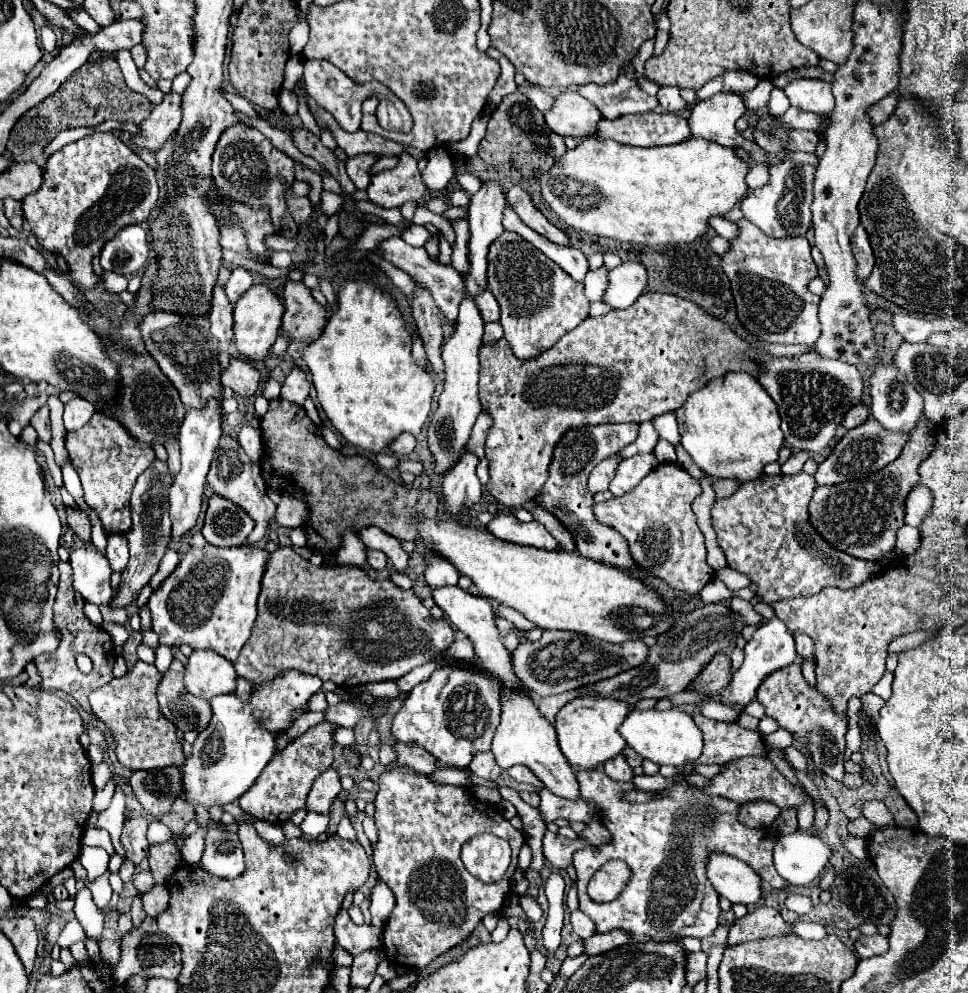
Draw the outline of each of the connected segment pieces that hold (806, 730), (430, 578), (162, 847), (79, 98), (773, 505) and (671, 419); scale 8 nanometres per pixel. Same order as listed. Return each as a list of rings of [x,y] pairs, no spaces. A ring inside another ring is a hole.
[[[788,665],[784,669],[778,669],[770,677],[764,679],[764,683],[758,687],[756,699],[766,707],[766,715],[776,719],[778,725],[786,731],[790,731],[796,739],[802,741],[810,749],[814,765],[828,777],[842,781],[844,779],[844,735],[848,731],[848,721],[844,717],[838,717],[830,703],[824,701],[824,697],[818,693],[818,689],[810,689],[800,673],[800,665]]]
[[[430,557],[428,567],[424,571],[428,587],[444,587],[444,585],[458,585],[460,573],[456,571],[454,565],[448,565],[446,559],[440,557]]]
[[[171,840],[149,846],[148,861],[150,861],[150,873],[154,877],[154,883],[166,883],[172,877],[172,873],[176,871],[178,849],[174,842],[176,841]]]
[[[112,57],[98,59],[96,63],[82,65],[76,73],[72,73],[72,77],[68,77],[68,81],[64,81],[64,85],[60,85],[56,93],[46,97],[44,103],[26,111],[12,127],[6,149],[12,153],[16,163],[34,161],[36,165],[44,167],[42,149],[56,137],[56,133],[72,127],[94,127],[108,119],[114,119],[118,123],[140,123],[144,121],[144,117],[148,117],[150,109],[152,103],[144,95],[134,93],[126,87],[120,67]]]
[[[804,471],[794,477],[762,475],[756,481],[748,481],[740,485],[732,497],[726,497],[712,505],[712,527],[716,529],[718,545],[726,555],[728,567],[736,569],[738,573],[744,573],[752,583],[758,585],[758,597],[760,597],[760,603],[764,605],[772,607],[782,599],[810,597],[820,593],[820,589],[824,587],[852,589],[884,573],[884,565],[880,563],[850,557],[848,553],[834,549],[832,545],[828,545],[828,541],[824,541],[824,537],[820,537],[816,527],[810,525],[808,505],[812,501],[814,487],[816,487],[814,475],[808,475]]]
[[[674,413],[660,415],[660,417],[656,417],[652,423],[654,423],[656,433],[658,433],[660,439],[666,439],[666,441],[670,441],[670,443],[680,443],[680,439],[678,439],[678,423],[676,423]]]

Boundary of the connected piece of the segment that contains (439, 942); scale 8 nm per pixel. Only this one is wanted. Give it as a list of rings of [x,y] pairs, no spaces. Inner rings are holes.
[[[390,769],[380,775],[376,795],[376,827],[378,827],[378,843],[372,845],[374,855],[372,861],[376,865],[378,877],[388,883],[396,897],[396,907],[384,927],[382,945],[384,953],[390,963],[406,969],[424,971],[436,957],[450,951],[452,947],[464,943],[474,927],[486,917],[488,913],[498,913],[504,907],[504,901],[510,895],[510,881],[518,865],[518,851],[524,845],[522,831],[514,829],[510,821],[502,819],[494,805],[480,803],[470,791],[454,785],[434,785],[428,777],[416,775],[410,769]],[[492,833],[498,837],[506,837],[512,847],[512,865],[508,867],[506,875],[500,883],[486,885],[472,877],[460,861],[460,847],[474,835]]]

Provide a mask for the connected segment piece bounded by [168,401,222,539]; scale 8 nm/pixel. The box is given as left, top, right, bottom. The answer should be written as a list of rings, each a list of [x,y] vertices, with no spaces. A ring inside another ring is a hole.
[[[208,401],[208,407],[204,411],[194,411],[190,409],[180,425],[180,461],[182,469],[176,475],[170,493],[168,493],[168,503],[170,503],[170,519],[172,519],[172,539],[182,539],[188,531],[194,529],[198,515],[200,515],[200,505],[202,505],[202,493],[206,485],[206,473],[210,469],[210,461],[214,455],[214,449],[220,439],[220,409],[216,407],[216,401]]]

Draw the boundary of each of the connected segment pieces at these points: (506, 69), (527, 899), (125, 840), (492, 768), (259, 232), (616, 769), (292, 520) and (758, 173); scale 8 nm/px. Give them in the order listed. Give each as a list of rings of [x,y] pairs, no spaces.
[[[500,59],[498,63],[502,67],[502,73],[500,73],[496,85],[494,85],[494,91],[488,95],[488,107],[490,107],[490,111],[494,111],[506,95],[510,95],[510,93],[514,93],[518,89],[518,85],[514,81],[514,75],[516,75],[514,65],[508,59]]]
[[[528,893],[518,895],[518,903],[522,905],[526,917],[528,917],[532,923],[536,923],[536,921],[542,919],[542,907],[538,905],[538,901],[536,901],[532,895],[528,895]]]
[[[146,817],[128,819],[124,823],[120,843],[122,843],[124,851],[126,851],[126,861],[132,861],[134,865],[140,865],[140,861],[146,857],[146,849],[148,849],[146,829],[148,829]]]
[[[486,751],[486,753],[476,753],[476,757],[472,759],[472,763],[470,763],[470,771],[474,773],[474,775],[478,775],[478,777],[482,777],[482,779],[490,779],[490,781],[494,781],[502,771],[500,771],[500,767],[496,765],[496,761],[494,761],[494,755],[490,753],[490,751]]]
[[[224,199],[228,203],[228,207],[238,215],[244,231],[246,231],[246,237],[248,237],[248,249],[256,255],[266,255],[266,247],[264,247],[264,237],[276,233],[272,223],[270,223],[270,215],[266,209],[260,209],[260,211],[254,211],[246,205],[240,205],[240,203],[232,203],[228,199]]]
[[[622,753],[612,757],[612,761],[604,763],[604,769],[606,769],[606,775],[614,781],[632,781],[632,777],[634,777],[633,768],[628,765],[628,761]]]
[[[284,495],[276,507],[276,515],[274,515],[274,523],[278,527],[288,527],[288,529],[294,529],[294,527],[302,527],[302,523],[308,519],[308,509],[304,507],[302,501],[290,497],[290,495]]]
[[[760,163],[754,164],[745,180],[751,190],[763,187],[769,182],[768,167]]]

